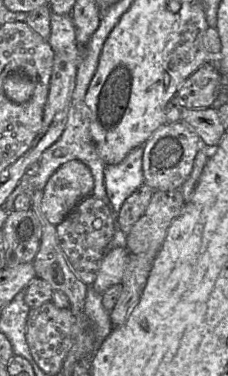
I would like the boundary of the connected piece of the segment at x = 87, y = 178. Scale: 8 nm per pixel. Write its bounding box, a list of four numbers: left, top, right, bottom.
[41,160,94,226]

